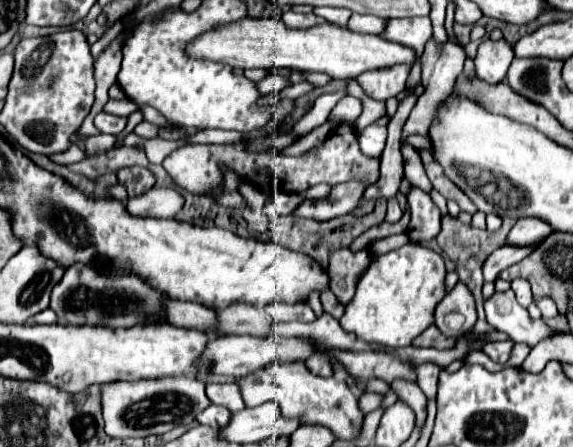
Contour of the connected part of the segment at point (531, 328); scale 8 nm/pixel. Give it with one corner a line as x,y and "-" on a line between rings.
511,289
501,295
495,293
493,297
485,299
483,305
485,305
487,323
497,331
507,333
515,343
527,343
535,347
541,339
553,333
543,321
533,321
529,317
527,309
523,309
517,303

